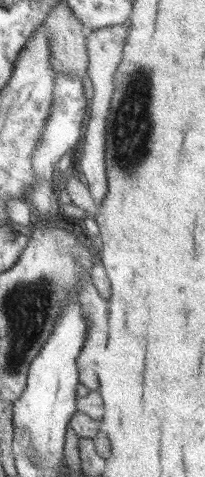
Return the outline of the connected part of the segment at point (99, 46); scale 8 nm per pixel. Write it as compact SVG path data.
M123 25L117 27L105 27L105 29L97 29L97 31L89 31L87 33L87 55L89 55L89 67L87 67L87 75L89 81L93 85L93 97L89 101L89 119L87 119L87 129L83 135L83 147L81 147L81 159L79 159L79 171L85 177L87 189L91 193L91 197L95 199L95 205L99 205L107 193L107 171L105 171L105 135L103 135L103 127L109 115L109 99L111 93L115 91L113 87L113 79L115 79L115 71L119 61L123 59L123 47L127 41L129 29L125 29Z

